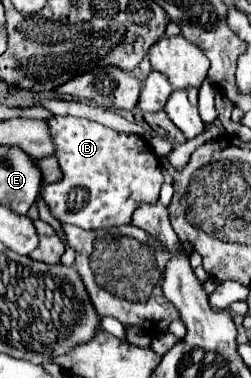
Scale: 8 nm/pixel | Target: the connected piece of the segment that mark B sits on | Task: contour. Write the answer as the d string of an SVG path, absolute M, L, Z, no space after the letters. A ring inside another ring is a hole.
M53 115L45 119L45 123L63 175L59 181L43 189L43 199L49 205L55 219L59 219L61 223L73 223L81 229L109 229L109 227L129 225L135 209L141 207L143 203L147 205L157 203L159 189L163 185L161 163L141 137L119 133L101 123L73 117L73 115L65 115L65 117Z

